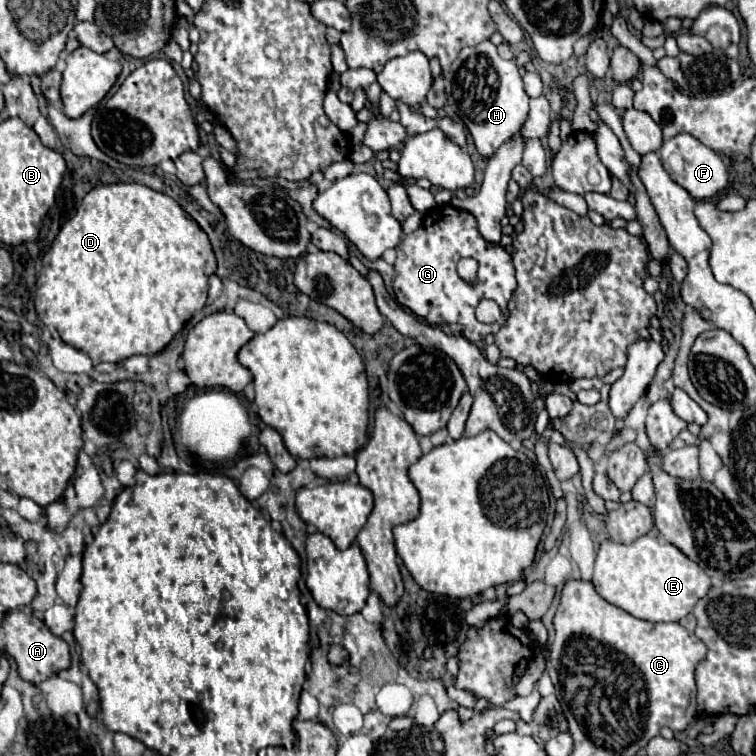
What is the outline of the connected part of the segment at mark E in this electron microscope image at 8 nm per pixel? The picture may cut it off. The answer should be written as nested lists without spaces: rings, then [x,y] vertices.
[[[644,535],[630,545],[610,539],[604,541],[598,549],[592,583],[596,593],[608,603],[650,623],[680,621],[712,587],[710,577],[700,565],[690,557],[684,557],[676,545],[668,545],[662,537],[650,535]]]

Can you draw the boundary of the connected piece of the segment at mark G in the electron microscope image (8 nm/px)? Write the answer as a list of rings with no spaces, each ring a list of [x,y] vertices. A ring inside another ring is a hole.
[[[452,205],[434,207],[424,215],[418,231],[402,237],[396,253],[396,277],[392,283],[394,295],[402,307],[410,309],[430,325],[462,325],[468,341],[482,341],[488,333],[496,333],[492,331],[494,325],[484,325],[474,317],[478,301],[486,297],[494,299],[502,309],[502,319],[496,327],[502,327],[504,321],[508,321],[508,301],[516,289],[512,257],[502,245],[488,245],[488,241],[476,233],[476,217],[472,217],[472,213],[464,213],[464,209]],[[462,257],[474,257],[480,265],[476,287],[468,285],[456,273],[456,263]]]

